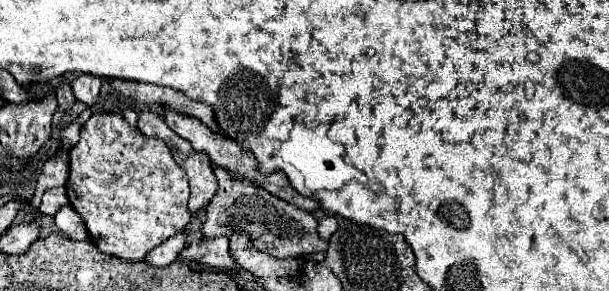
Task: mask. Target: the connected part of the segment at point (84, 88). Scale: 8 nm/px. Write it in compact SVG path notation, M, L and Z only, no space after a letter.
M79 75L73 79L71 83L73 95L77 97L77 101L85 103L85 105L95 105L99 101L99 89L101 89L101 77L95 75Z

